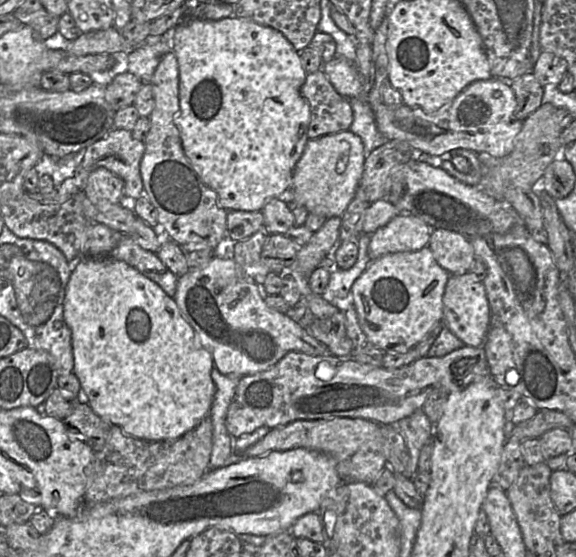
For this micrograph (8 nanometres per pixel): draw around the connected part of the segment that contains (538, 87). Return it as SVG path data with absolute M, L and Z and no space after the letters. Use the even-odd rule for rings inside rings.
M526 73L512 80L511 87L516 95L516 116L525 120L543 104L544 86L533 73Z

